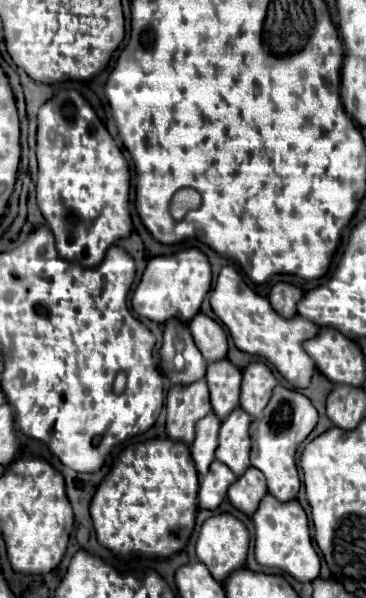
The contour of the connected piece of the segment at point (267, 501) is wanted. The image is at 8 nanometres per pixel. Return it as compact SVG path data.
M271 494L263 496L257 512L253 514L253 524L255 524L255 558L261 566L279 568L299 582L313 582L319 576L321 558L311 544L309 520L303 506L297 500L279 502Z

